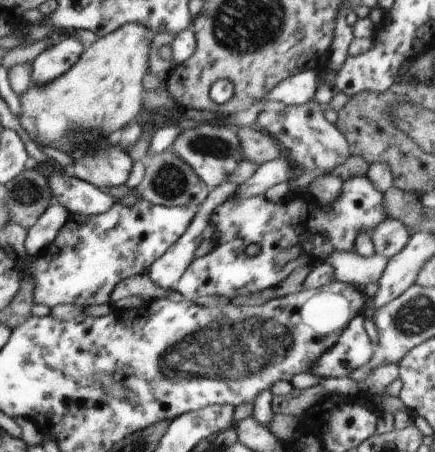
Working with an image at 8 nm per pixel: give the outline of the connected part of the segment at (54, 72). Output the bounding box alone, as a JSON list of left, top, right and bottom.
[32,38,85,85]

